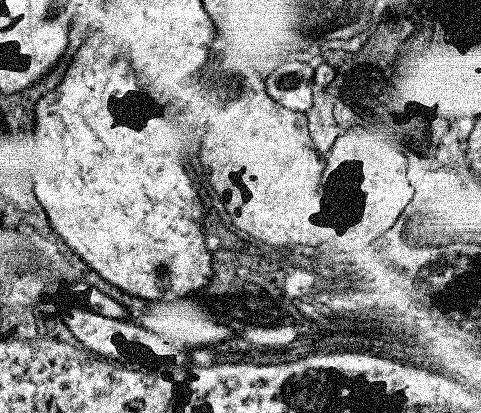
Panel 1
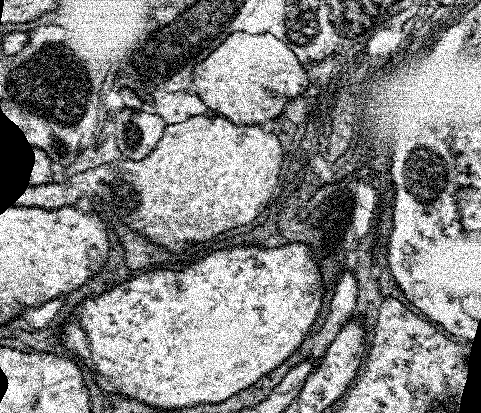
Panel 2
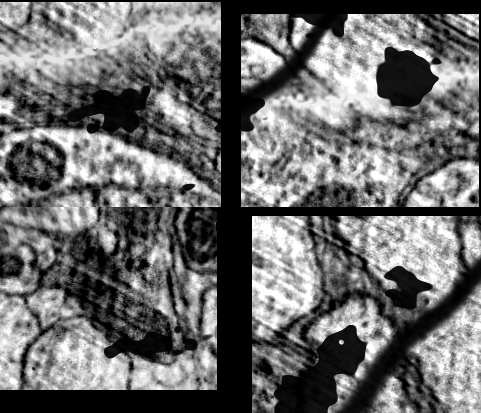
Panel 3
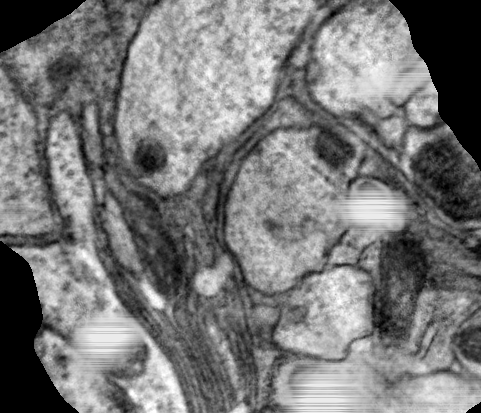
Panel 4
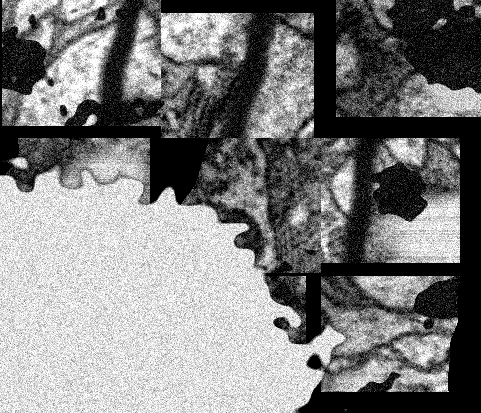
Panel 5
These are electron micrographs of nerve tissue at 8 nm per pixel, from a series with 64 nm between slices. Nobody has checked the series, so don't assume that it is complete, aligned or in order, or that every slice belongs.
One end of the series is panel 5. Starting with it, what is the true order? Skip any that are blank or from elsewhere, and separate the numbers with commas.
5, 3, 2, 1, 4

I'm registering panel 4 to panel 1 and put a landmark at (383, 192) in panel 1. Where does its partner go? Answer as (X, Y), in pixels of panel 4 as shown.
(324, 332)

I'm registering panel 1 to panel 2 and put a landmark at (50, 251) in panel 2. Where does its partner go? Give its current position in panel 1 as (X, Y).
(157, 20)

